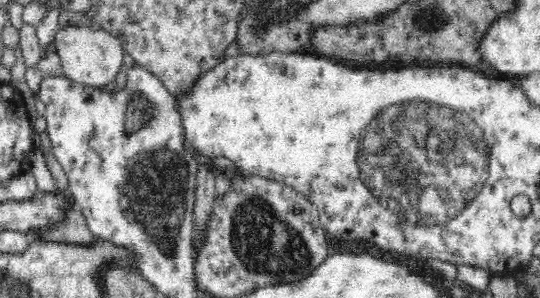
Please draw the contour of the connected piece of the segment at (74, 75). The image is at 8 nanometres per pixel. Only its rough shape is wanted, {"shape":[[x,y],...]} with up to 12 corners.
{"shape":[[103,28],[55,34],[65,76],[82,86],[116,81],[125,46]]}

